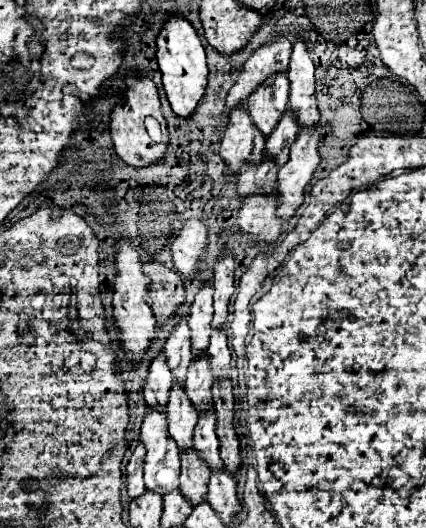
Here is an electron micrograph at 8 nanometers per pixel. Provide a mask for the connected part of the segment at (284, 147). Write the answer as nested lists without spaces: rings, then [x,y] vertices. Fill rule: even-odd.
[[[284,112],[280,124],[276,126],[276,130],[266,138],[266,148],[264,154],[272,156],[272,160],[278,166],[284,166],[288,162],[288,154],[290,154],[290,146],[296,140],[298,130],[296,130],[296,120],[292,120],[292,116],[288,116],[288,112]]]

